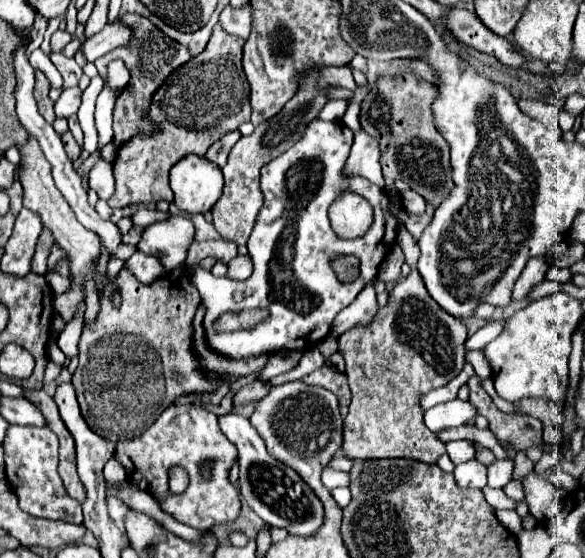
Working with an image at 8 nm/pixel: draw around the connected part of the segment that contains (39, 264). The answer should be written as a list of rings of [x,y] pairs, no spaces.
[[[45,228],[45,230],[41,232],[41,236],[39,236],[37,250],[35,250],[35,256],[33,256],[33,270],[35,270],[37,274],[45,274],[45,272],[47,272],[47,258],[49,258],[51,246],[53,246],[53,236],[51,236],[51,232],[47,232],[47,228]]]

